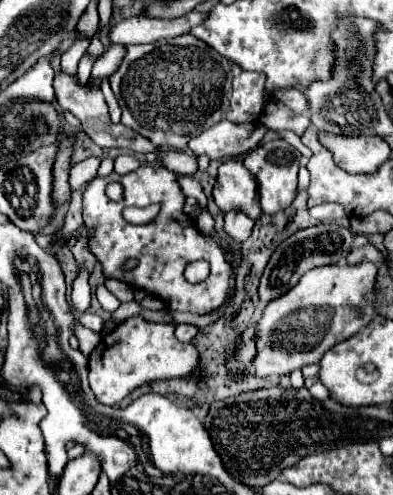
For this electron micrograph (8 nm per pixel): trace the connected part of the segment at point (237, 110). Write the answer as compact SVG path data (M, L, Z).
M194 35L160 39L150 45L128 45L120 69L110 77L122 109L122 123L156 147L184 151L188 141L222 119L252 123L264 109L264 73L240 71L238 65L210 49Z

